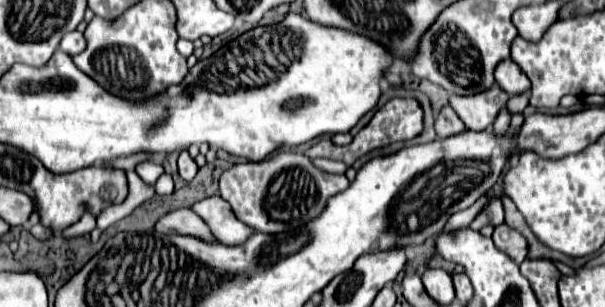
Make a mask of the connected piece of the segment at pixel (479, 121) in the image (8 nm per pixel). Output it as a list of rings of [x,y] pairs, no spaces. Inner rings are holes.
[[[495,84],[491,90],[485,90],[483,94],[473,94],[467,98],[451,96],[449,104],[469,130],[479,132],[489,130],[493,126],[497,114],[501,112],[501,108],[505,108],[507,100],[509,96],[503,94],[503,90],[499,90],[499,86]]]

